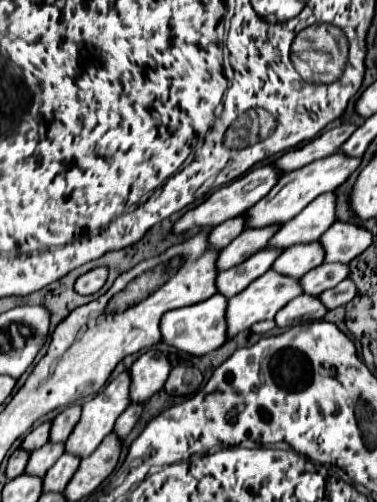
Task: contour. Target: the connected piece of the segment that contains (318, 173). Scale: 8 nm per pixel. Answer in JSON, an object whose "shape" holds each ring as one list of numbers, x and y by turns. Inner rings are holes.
{"shape":[[333,154,327,158,319,158,319,160,303,166,303,168,299,168,299,170,281,174,277,184,271,188,271,192,265,198,261,198,255,206,245,210,245,218,249,218,247,228,261,228,261,226,289,222,319,194,333,192,339,184,343,184,357,166,359,166,359,158,347,158,343,154]]}

